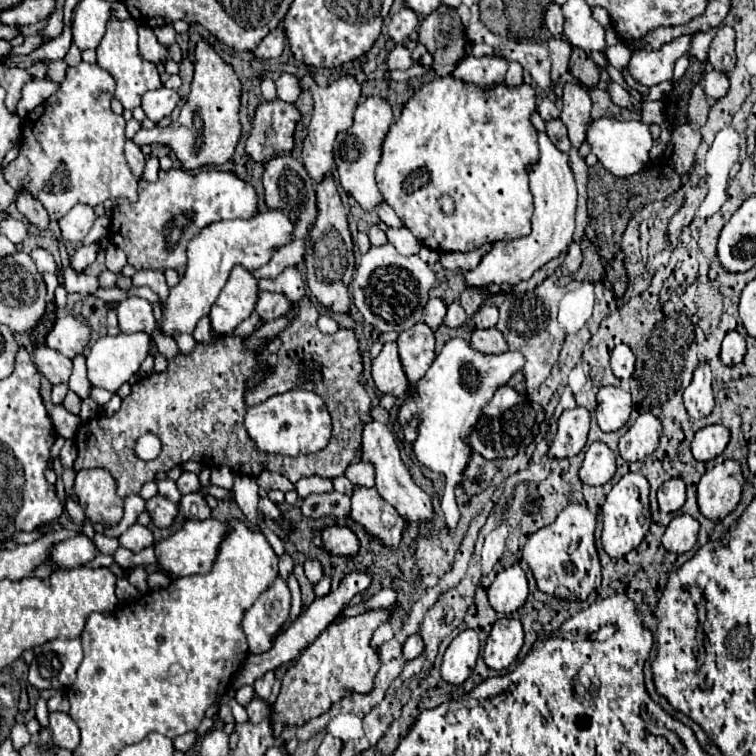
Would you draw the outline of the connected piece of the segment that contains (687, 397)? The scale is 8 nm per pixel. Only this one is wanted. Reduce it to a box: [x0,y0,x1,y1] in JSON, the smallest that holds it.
[684,364,712,418]

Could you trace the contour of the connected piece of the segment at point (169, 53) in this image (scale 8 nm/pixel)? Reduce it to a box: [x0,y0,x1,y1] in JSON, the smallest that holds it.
[138,26,182,64]

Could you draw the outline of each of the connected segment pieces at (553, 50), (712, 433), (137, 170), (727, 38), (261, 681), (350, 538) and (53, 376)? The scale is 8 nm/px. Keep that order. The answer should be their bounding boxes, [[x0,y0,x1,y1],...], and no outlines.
[[548,38,572,88],[692,424,730,462],[124,138,144,180],[708,26,736,74],[254,670,274,700],[322,526,360,556],[34,346,72,384]]

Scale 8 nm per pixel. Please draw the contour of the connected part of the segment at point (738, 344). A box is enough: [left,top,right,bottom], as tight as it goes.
[720,332,746,366]

